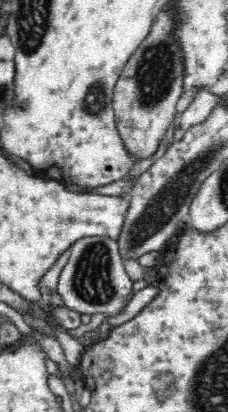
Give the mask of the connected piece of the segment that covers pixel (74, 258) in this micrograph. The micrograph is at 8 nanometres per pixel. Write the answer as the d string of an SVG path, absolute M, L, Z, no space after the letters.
M88 236L70 247L70 256L59 275L57 294L64 306L82 315L101 312L115 317L124 310L123 302L132 294L132 287L132 280L126 276L117 239L109 236Z

